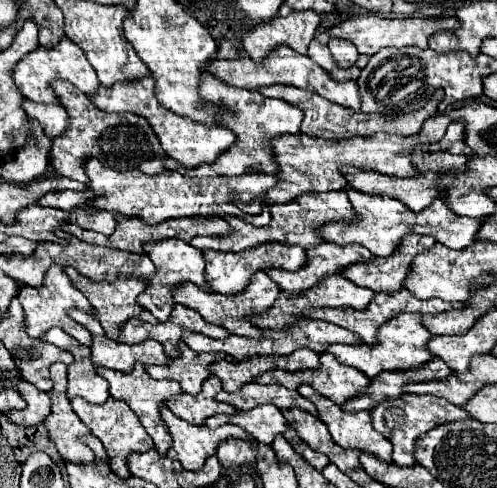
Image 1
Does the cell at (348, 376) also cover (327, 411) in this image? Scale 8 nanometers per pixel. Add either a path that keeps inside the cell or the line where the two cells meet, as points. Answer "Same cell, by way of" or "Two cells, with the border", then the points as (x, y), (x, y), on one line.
Two cells, with the border (298, 390), (302, 383), (307, 383), (322, 397), (326, 397), (326, 399), (330, 399), (336, 405), (342, 406)

